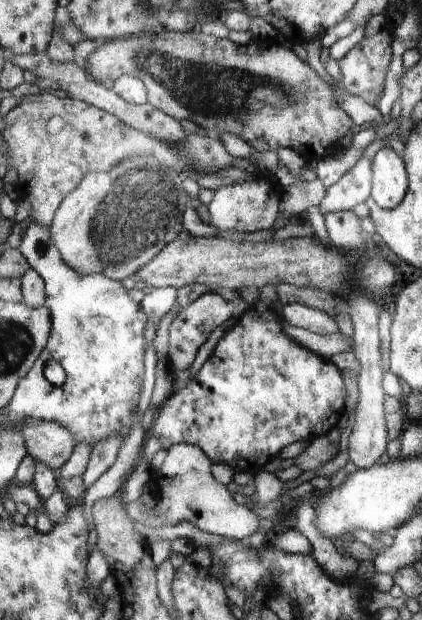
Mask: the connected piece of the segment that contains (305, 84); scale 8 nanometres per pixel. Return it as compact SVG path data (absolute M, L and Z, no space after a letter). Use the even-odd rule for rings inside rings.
M387 25L382 28L376 34L372 34L372 36L368 36L367 38L364 36L362 41L356 46L354 46L347 54L340 60L340 80L335 81L334 78L330 76L330 80L327 81L322 75L320 75L310 64L302 61L296 54L294 54L292 49L286 48L279 43L278 40L276 42L272 42L272 39L268 39L268 42L264 40L264 42L260 42L260 40L256 40L254 44L246 44L245 46L237 46L232 43L229 39L220 39L216 36L204 33L201 30L192 30L189 32L178 33L178 32L162 32L160 34L141 34L141 35L130 35L124 38L113 39L112 41L106 42L102 46L96 50L96 52L90 54L89 63L90 70L89 72L91 76L94 78L102 78L104 76L110 76L113 81L116 81L118 77L123 74L130 74L137 77L140 81L144 82L145 88L148 90L148 103L151 106L154 106L157 110L164 112L167 116L174 118L175 120L189 120L190 122L194 122L199 127L204 129L204 132L207 134L211 134L216 138L220 138L222 134L234 134L235 136L241 137L245 142L248 142L256 151L260 153L265 153L266 151L274 151L279 149L289 149L294 153L298 153L300 157L302 157L306 163L310 163L313 160L315 162L320 162L327 157L332 155L331 147L338 142L338 140L342 140L353 128L353 121L350 119L350 116L344 111L344 108L340 106L337 91L343 91L344 93L349 93L353 96L358 96L361 100L364 100L367 104L374 105L375 103L379 103L381 100L381 96L383 94L383 89L385 86L385 79L387 76L387 72L389 70L389 65L391 60L394 58L393 51L391 50L391 44L394 41L394 34L391 29L391 25Z

